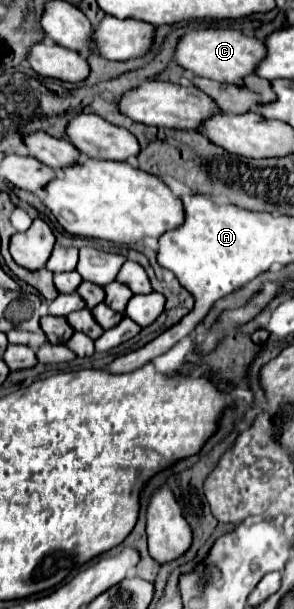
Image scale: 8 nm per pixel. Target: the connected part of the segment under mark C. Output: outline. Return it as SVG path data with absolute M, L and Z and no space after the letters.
M192 29L176 43L174 63L198 77L208 77L220 83L240 83L240 77L254 71L256 61L264 57L264 51L266 49L258 39L246 37L236 29Z

